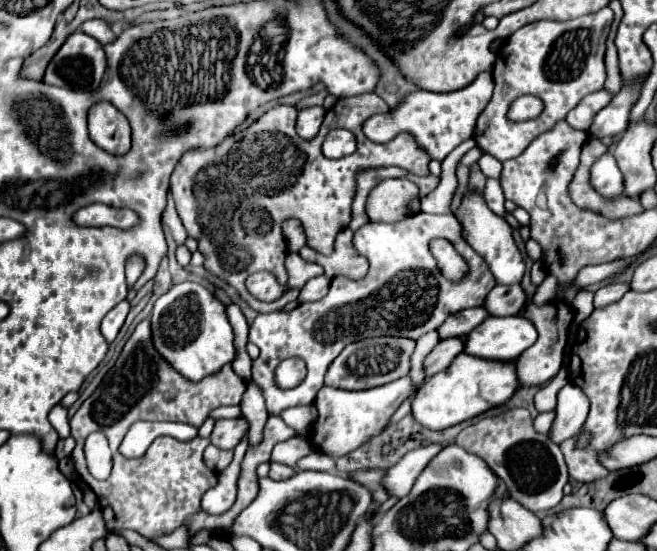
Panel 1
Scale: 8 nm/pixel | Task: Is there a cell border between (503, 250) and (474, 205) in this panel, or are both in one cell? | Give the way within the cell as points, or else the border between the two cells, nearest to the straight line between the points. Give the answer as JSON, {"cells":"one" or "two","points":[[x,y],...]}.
{"cells":"one","points":[[503,242]]}

